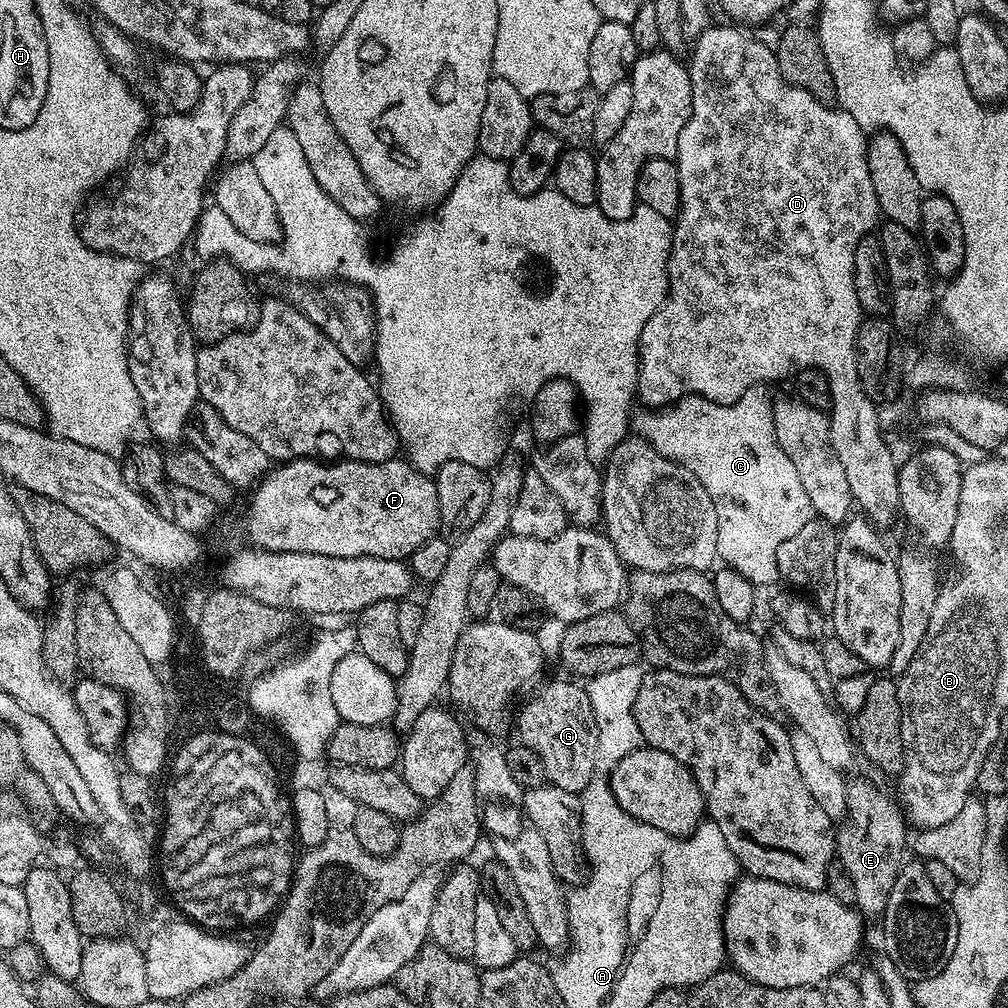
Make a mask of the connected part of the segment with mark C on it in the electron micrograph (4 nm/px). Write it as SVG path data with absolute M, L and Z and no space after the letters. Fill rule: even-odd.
M760 392L748 396L748 404L740 404L740 420L732 420L732 416L724 412L724 404L715 404L713 400L698 396L685 396L684 399L675 401L669 407L672 409L661 416L642 417L638 429L639 435L657 451L690 470L690 474L694 474L694 478L706 486L706 494L710 494L714 510L718 514L717 557L727 567L738 570L757 586L777 582L779 570L775 559L778 546L787 539L794 538L814 516L806 489L775 437L775 418L768 420L768 413L773 409L764 400L765 397Z

